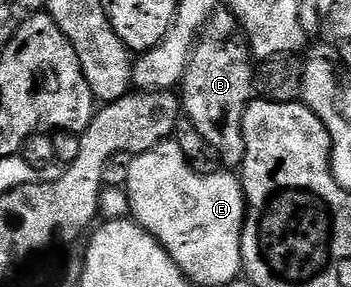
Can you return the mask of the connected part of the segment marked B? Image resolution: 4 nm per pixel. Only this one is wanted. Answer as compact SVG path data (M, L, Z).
M218 34L195 45L186 74L180 83L180 106L189 125L218 153L223 167L238 168L246 159L242 121L246 107L255 97L254 71L250 47L245 41Z

